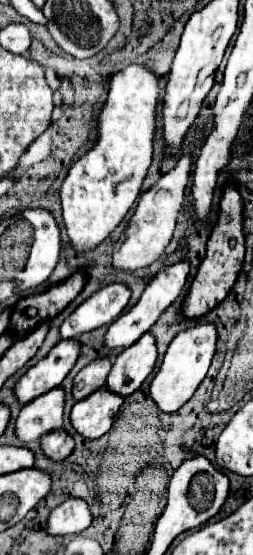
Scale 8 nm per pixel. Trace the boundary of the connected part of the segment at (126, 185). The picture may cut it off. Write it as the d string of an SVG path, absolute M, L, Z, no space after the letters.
M130 63L108 81L108 99L98 113L98 139L68 171L62 187L62 211L68 237L78 253L102 243L140 195L142 181L152 163L156 105L160 85L158 75L142 63Z

